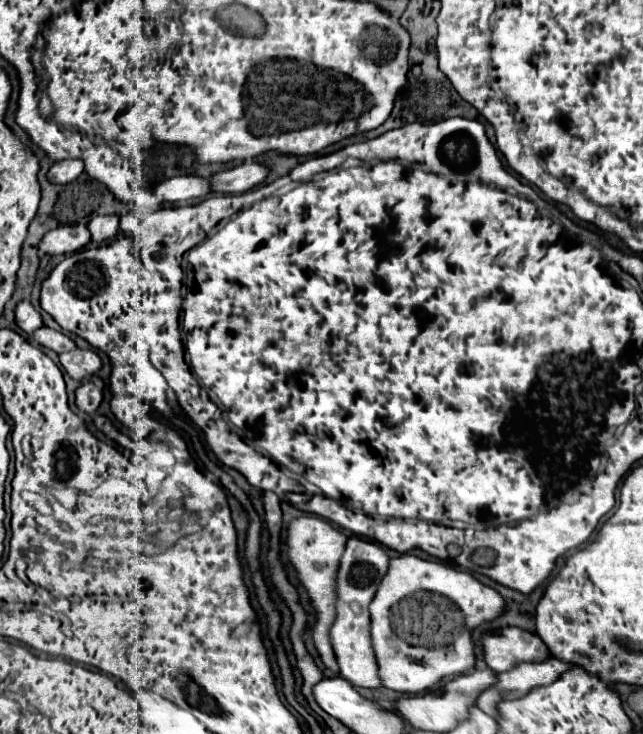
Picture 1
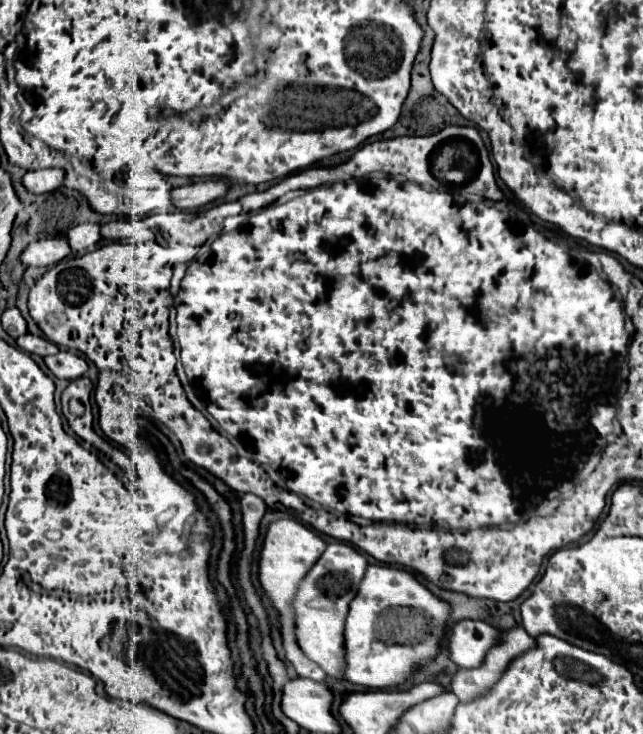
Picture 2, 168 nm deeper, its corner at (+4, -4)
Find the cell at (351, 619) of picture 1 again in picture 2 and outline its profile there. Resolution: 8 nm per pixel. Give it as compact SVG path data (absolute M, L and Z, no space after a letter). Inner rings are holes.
M334 542L326 548L306 578L300 580L292 600L294 636L298 646L328 676L338 680L344 680L344 618L348 614L348 602L358 592L358 584L366 572L366 566L366 558L358 550L344 542Z

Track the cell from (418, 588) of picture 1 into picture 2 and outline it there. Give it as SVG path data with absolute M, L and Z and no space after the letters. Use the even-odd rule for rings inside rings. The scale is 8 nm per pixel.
M384 564L368 566L360 582L360 590L356 592L356 598L350 602L348 618L344 624L344 650L346 650L344 678L352 684L376 690L402 684L416 666L434 658L436 650L440 648L446 636L448 614L450 606L438 600L434 594L430 594L426 586L422 586L412 572L390 568Z

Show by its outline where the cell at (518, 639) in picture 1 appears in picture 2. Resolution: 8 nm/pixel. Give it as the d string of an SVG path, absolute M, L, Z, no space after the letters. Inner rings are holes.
M460 620L448 630L444 648L450 660L460 668L476 668L482 664L486 652L498 642L498 630L486 622Z

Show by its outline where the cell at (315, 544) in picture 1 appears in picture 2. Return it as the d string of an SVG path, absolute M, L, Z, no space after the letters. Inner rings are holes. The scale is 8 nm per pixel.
M286 518L286 520L276 520L268 526L264 544L260 550L260 560L258 560L258 582L260 582L260 588L264 590L264 596L278 610L280 634L282 634L282 646L286 652L286 660L294 666L294 670L300 678L310 678L316 682L322 682L326 678L326 674L324 674L324 670L320 670L320 666L316 666L312 660L308 660L304 656L304 652L300 650L300 646L296 644L290 604L292 604L292 596L296 592L298 582L306 576L306 572L314 566L314 562L320 558L320 554L324 550L326 550L326 542L314 530L310 530L306 524L302 524L294 518Z

